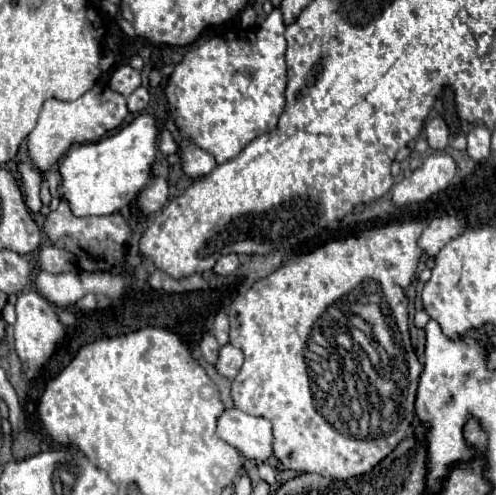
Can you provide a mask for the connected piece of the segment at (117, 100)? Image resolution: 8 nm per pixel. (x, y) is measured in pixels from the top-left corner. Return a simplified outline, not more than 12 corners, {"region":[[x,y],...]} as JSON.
{"region":[[95,85],[49,99],[27,137],[47,171],[71,145],[97,141],[127,117],[125,97]]}

